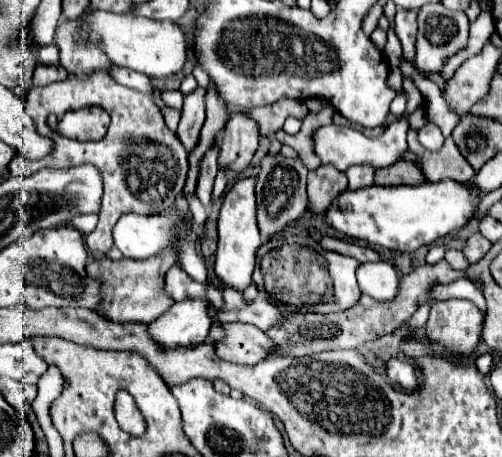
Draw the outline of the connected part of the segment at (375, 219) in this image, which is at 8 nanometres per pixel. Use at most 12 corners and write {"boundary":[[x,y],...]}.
{"boundary":[[449,179],[345,189],[323,219],[351,239],[411,253],[473,217]]}

